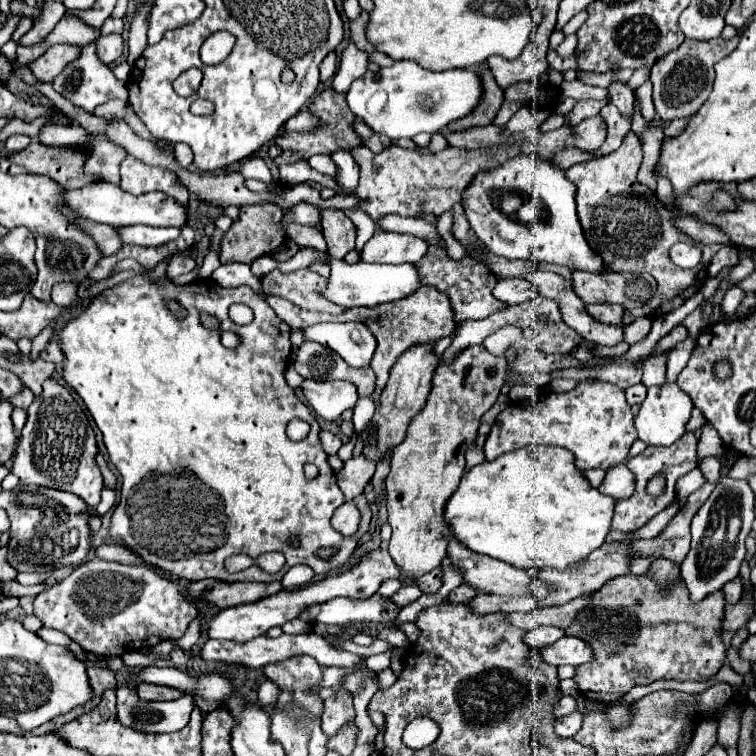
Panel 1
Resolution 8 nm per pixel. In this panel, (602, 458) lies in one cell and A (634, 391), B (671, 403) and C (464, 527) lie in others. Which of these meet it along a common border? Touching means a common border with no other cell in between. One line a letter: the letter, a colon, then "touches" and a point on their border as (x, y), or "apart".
A: touches (626, 399)
B: touches (635, 428)
C: touches (544, 446)

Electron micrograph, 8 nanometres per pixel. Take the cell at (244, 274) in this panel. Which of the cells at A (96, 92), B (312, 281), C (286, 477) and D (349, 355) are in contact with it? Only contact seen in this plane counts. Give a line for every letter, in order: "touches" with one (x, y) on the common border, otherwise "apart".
A: apart
B: touches (261, 285)
C: touches (235, 287)
D: apart

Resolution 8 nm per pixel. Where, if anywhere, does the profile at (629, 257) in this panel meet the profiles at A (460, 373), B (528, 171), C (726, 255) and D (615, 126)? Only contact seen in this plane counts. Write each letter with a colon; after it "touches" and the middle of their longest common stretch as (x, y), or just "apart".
A: apart
B: touches (580, 224)
C: touches (711, 259)
D: touches (615, 150)

